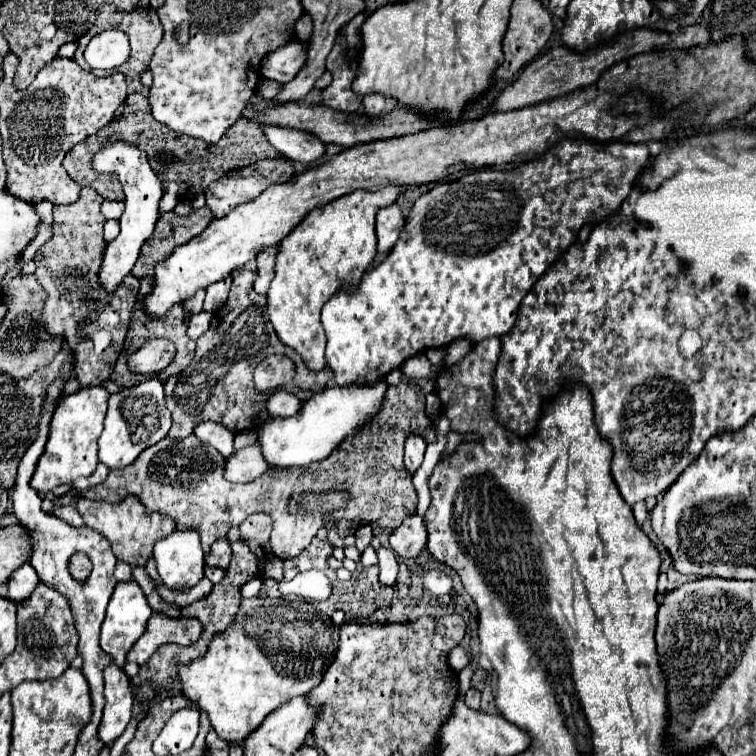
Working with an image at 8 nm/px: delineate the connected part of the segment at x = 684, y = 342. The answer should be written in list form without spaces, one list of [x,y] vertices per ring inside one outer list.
[[[685,328],[679,338],[677,338],[677,350],[683,358],[691,360],[695,356],[699,356],[699,352],[705,344],[699,332],[695,328]]]

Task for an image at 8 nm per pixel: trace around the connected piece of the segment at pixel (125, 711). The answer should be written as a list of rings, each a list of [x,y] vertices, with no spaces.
[[[115,664],[105,670],[105,698],[107,704],[99,724],[99,738],[109,746],[123,734],[125,726],[129,724],[133,704],[129,678]]]

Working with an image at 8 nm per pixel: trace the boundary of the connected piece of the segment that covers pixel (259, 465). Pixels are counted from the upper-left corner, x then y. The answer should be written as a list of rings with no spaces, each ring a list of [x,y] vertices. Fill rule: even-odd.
[[[257,444],[245,446],[237,450],[233,456],[225,458],[225,474],[231,482],[251,482],[257,476],[261,476],[269,468],[267,462],[263,462],[261,448]]]

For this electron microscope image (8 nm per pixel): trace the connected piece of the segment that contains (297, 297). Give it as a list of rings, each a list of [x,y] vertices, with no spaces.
[[[385,186],[377,192],[357,190],[343,198],[331,200],[323,206],[313,208],[303,222],[299,222],[289,236],[285,236],[279,244],[277,262],[275,262],[275,278],[271,280],[271,288],[267,292],[269,302],[269,318],[271,324],[281,338],[283,344],[295,348],[305,364],[311,370],[321,370],[325,362],[325,332],[319,322],[321,306],[335,294],[335,290],[341,284],[357,284],[363,276],[363,272],[369,268],[377,254],[377,238],[375,238],[375,214],[379,208],[385,208],[393,204],[401,194],[405,192],[405,186]]]

